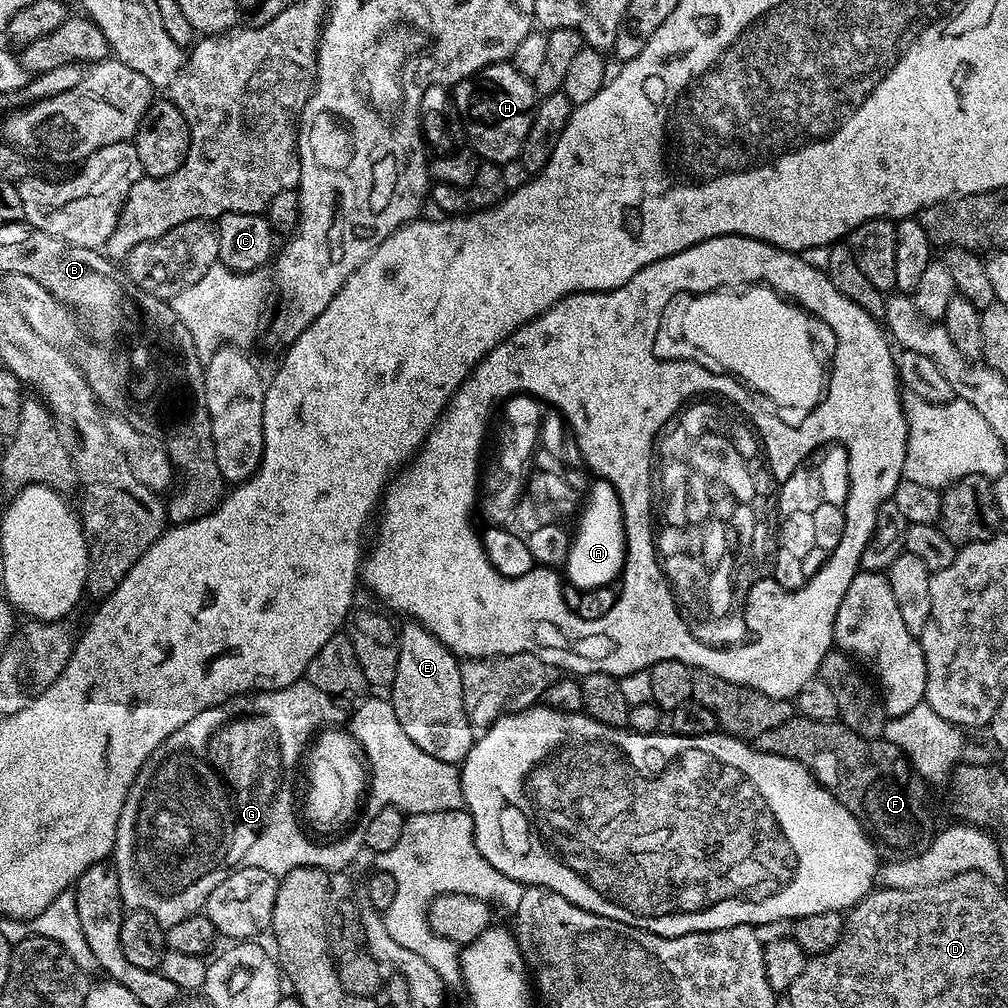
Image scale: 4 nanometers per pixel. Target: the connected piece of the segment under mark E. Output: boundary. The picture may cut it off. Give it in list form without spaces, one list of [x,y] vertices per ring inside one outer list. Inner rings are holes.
[[[405,624],[398,632],[398,670],[390,689],[392,709],[418,750],[426,750],[430,758],[438,758],[443,764],[459,765],[474,743],[474,729],[462,698],[461,661],[421,624]]]

